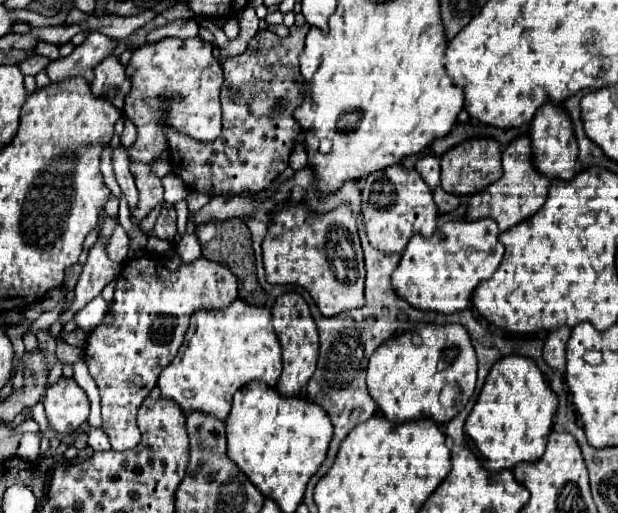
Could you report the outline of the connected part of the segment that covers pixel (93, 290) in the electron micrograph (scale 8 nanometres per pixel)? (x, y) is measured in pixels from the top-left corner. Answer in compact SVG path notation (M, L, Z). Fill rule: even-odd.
M106 217L102 233L98 237L98 243L94 243L94 247L88 253L88 261L86 261L84 271L82 271L82 275L78 279L76 289L74 289L74 299L60 315L62 325L72 321L74 315L84 305L88 305L94 297L98 297L102 293L102 289L110 281L114 281L118 277L118 273L122 271L122 267L114 265L114 261L110 261L108 255L106 255L106 241L108 241L108 237L110 237L110 233L114 231L116 225L118 225L118 221L114 217Z

